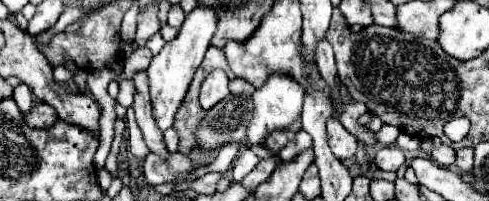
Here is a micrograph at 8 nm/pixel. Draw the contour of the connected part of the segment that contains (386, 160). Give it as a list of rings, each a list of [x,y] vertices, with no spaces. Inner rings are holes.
[[[384,146],[382,150],[378,150],[374,162],[376,162],[376,166],[378,166],[380,170],[394,170],[394,172],[396,172],[396,170],[406,162],[406,156],[404,156],[404,152],[402,152],[400,148],[396,148],[396,146]]]

